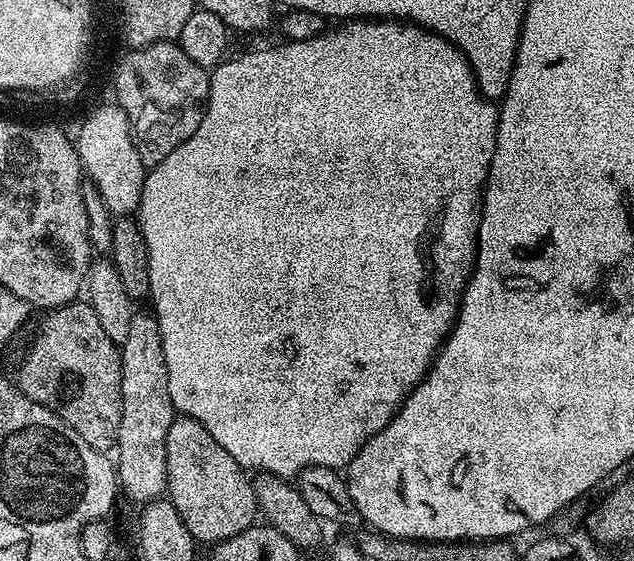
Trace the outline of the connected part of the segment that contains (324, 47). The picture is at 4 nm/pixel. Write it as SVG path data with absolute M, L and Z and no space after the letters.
M356 18L340 23L335 29L323 31L319 36L311 37L307 41L287 40L280 43L276 48L259 48L256 52L247 52L236 60L224 59L223 63L210 73L211 85L206 106L209 110L209 122L201 129L201 134L193 138L193 142L189 142L181 154L177 154L173 162L156 164L144 175L137 223L149 254L149 304L152 304L150 307L153 309L155 321L159 323L161 346L165 350L165 366L169 370L169 398L173 398L176 413L201 422L201 426L205 426L205 430L213 434L213 442L225 449L232 456L233 462L240 464L244 470L255 474L267 473L282 478L295 478L303 469L313 466L346 469L352 458L361 450L361 446L365 446L365 442L373 438L373 434L377 434L391 422L404 398L423 381L440 346L450 336L451 327L455 324L455 315L459 312L463 288L471 275L471 269L475 266L479 217L483 215L483 190L487 183L487 171L495 153L499 109L479 92L473 70L461 54L461 50L450 44L445 37L428 32L418 24L400 22L394 18Z

